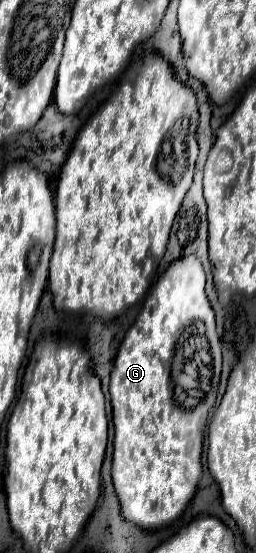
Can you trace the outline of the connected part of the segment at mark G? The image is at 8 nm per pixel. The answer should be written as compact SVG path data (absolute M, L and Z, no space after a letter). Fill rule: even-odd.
M182 256L176 262L172 262L168 266L168 270L158 278L158 282L150 288L146 302L142 306L140 316L136 318L136 322L132 324L132 328L126 332L118 356L114 360L114 370L112 370L112 378L110 378L110 396L112 396L112 414L114 414L114 462L112 462L112 480L114 480L114 488L116 494L120 498L120 506L122 506L122 516L124 520L144 528L144 530L152 530L152 528L162 528L170 522L174 522L190 504L190 500L194 498L194 492L198 488L198 480L202 478L202 442L204 442L204 428L206 428L206 420L208 414L216 402L218 396L218 382L220 382L220 370L222 370L222 350L220 350L220 338L216 332L216 320L214 320L214 310L208 302L208 296L204 292L204 284L206 284L206 274L204 268L200 264L200 260L196 256Z

